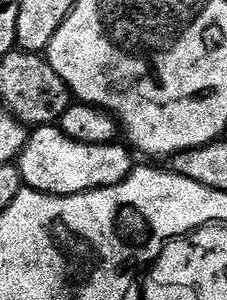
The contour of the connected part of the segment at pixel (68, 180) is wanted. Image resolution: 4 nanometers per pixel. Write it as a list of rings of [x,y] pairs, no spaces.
[[[38,125],[28,135],[17,165],[26,187],[52,196],[74,196],[125,181],[135,167],[132,155],[134,153],[121,142],[75,142],[62,134],[60,125]]]

